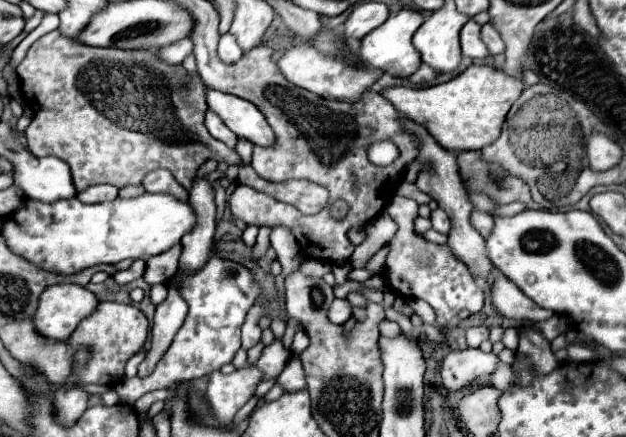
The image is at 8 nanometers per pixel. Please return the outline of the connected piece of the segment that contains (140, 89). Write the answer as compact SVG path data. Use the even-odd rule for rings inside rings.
M52 31L28 49L18 67L18 75L22 97L34 111L34 119L26 129L28 151L34 157L54 155L66 161L78 191L98 183L108 183L118 189L140 185L146 173L154 169L172 171L176 181L190 189L198 167L210 159L216 163L224 161L228 165L238 165L240 171L244 169L236 149L214 139L204 127L206 85L202 79L190 75L182 65L166 65L164 61L158 61L156 51L90 47L62 37L60 31ZM140 129L154 129L154 133L148 135Z

